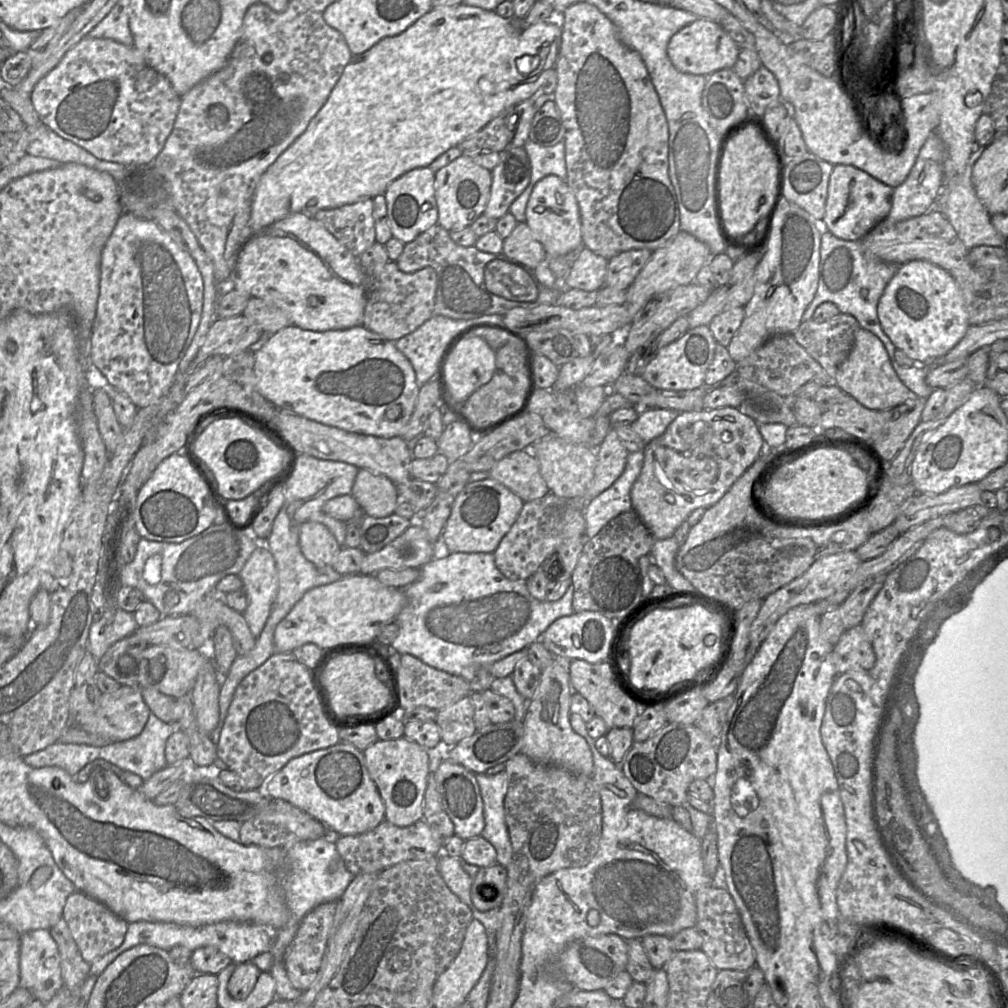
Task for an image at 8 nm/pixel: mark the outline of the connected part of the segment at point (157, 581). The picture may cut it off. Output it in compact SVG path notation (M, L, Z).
M224 522L180 543L141 538L135 558L121 570L121 583L140 590L144 599L151 602L162 616L189 614L200 599L215 592L222 578L229 574L238 575L243 569L260 543L250 531Z

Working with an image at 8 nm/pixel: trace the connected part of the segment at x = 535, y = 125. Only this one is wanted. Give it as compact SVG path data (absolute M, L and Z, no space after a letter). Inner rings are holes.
M550 99L536 110L532 119L529 140L541 146L553 146L564 138L565 128L555 102Z

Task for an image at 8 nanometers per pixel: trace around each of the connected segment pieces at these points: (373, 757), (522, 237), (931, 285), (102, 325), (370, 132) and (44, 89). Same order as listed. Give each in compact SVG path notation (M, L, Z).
M405 737L377 740L362 751L369 775L385 803L385 820L399 827L423 818L424 794L428 776L433 772L433 753Z
M517 222L510 235L503 239L502 253L531 270L534 270L541 261L546 259L544 248L539 241L535 240L531 229L525 222Z
M912 260L899 266L898 271L887 284L878 302L877 314L882 329L891 339L896 348L903 350L915 362L933 362L937 358L944 356L960 342L960 340L965 336L968 328L970 327L965 300L957 282L945 269L926 260Z
M122 213L107 240L100 260L100 292L90 341L90 364L100 370L108 385L125 393L139 407L156 403L168 391L178 373L178 365L198 328L203 307L203 279L191 255L181 248L154 220Z
M464 3L455 6L432 7L400 34L385 37L367 51L352 55L327 101L312 118L306 130L261 176L252 198L249 229L259 231L293 213L303 213L314 218L313 215L322 209L338 208L363 199L374 198L379 194L384 195L388 185L396 178L412 169L428 167L445 151L481 130L504 109L530 98L541 87L546 78L546 71L556 65L561 45L562 15L529 25L524 22L523 18L515 16L503 18L495 10L488 11Z
M88 35L69 49L30 95L42 123L95 157L136 169L151 165L169 137L181 97L132 47Z

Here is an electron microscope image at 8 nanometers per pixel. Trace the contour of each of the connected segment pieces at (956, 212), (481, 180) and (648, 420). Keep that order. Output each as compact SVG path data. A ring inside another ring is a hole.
M984 147L974 151L961 175L951 178L942 185L942 189L934 201L934 207L931 210L939 210L956 230L959 238L970 250L976 246L1004 246L1006 238L999 234L991 222L991 215L978 198L973 183L972 169L975 162L979 159Z
M463 154L435 173L435 198L438 208L438 224L445 230L463 229L483 214L490 196L491 171L478 165Z
M652 408L639 414L630 426L645 444L661 436L680 412L672 409Z

